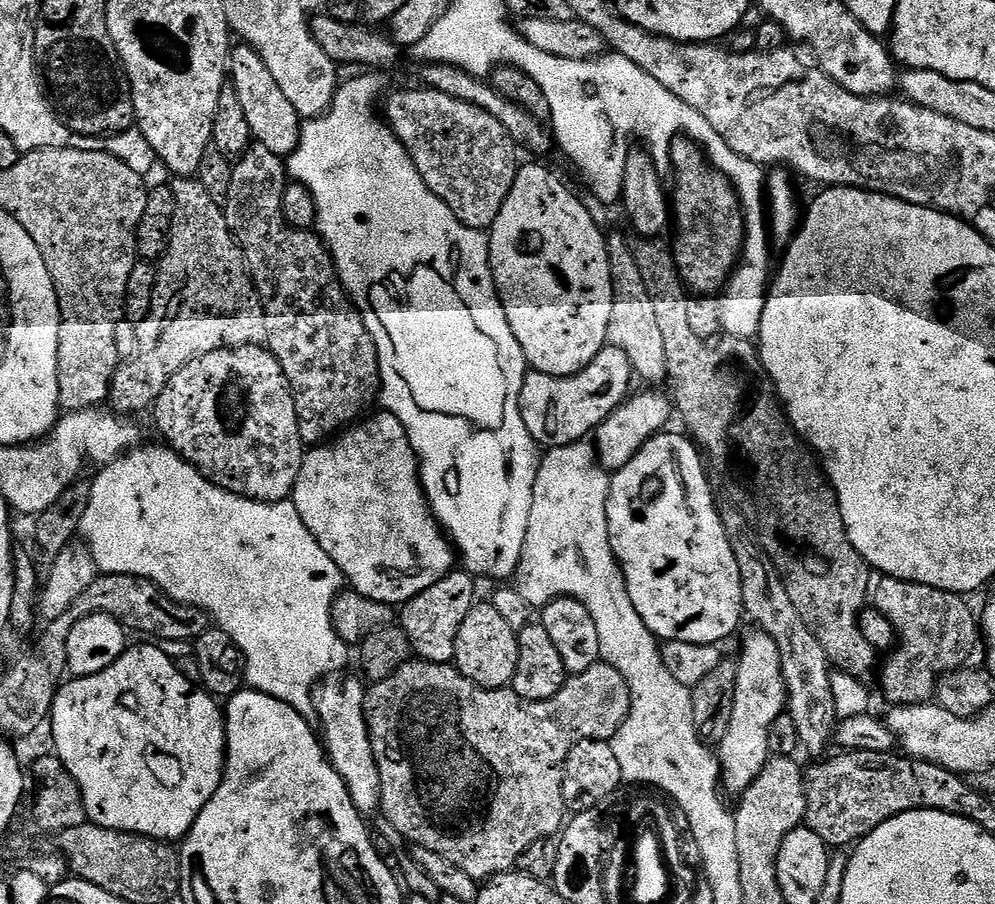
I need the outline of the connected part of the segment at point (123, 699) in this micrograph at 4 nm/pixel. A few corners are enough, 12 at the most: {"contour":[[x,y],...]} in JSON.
{"contour":[[155,643],[61,683],[91,823],[180,842],[222,782],[221,705]]}

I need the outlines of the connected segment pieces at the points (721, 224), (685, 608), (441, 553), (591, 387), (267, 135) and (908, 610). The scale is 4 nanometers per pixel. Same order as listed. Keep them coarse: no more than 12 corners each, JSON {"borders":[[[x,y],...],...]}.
{"borders":[[[672,143],[676,271],[711,297],[742,260],[735,186]],[[701,449],[612,476],[610,543],[664,642],[719,645],[742,574]],[[402,422],[309,447],[290,499],[355,592],[453,571]],[[609,343],[577,376],[529,371],[526,430],[545,449],[581,443],[630,395]],[[230,52],[230,83],[255,143],[292,155],[302,121],[268,64]],[[884,578],[889,705],[926,704],[978,648],[963,595]]]}

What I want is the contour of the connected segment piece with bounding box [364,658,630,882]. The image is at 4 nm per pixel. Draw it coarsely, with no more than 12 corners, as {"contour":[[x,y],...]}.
{"contour":[[416,658],[364,697],[440,756],[425,849],[483,882],[565,827],[567,756],[626,722],[603,662],[549,700]]}

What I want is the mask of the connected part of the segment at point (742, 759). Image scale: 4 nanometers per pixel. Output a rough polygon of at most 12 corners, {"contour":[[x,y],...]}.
{"contour":[[744,636],[734,706],[719,737],[722,788],[744,793],[786,712],[782,651]]}

